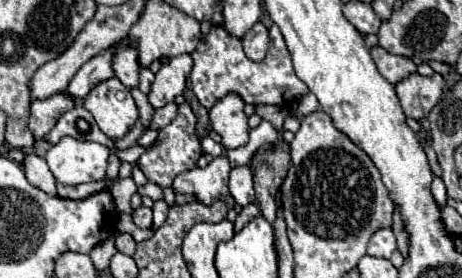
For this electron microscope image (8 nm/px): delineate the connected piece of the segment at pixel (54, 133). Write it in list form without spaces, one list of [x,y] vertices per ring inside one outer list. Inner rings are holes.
[[[77,104],[73,110],[65,112],[57,124],[53,126],[53,130],[45,136],[45,140],[49,144],[57,144],[63,136],[73,136],[79,140],[97,140],[99,144],[105,144],[107,148],[115,150],[115,144],[111,138],[107,138],[101,128],[95,124],[93,116],[85,110],[83,104]]]

